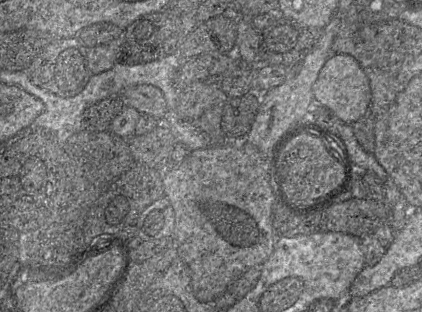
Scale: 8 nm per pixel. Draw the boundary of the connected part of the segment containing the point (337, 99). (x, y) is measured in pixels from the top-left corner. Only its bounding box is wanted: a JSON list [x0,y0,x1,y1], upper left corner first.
[313,53,371,124]

